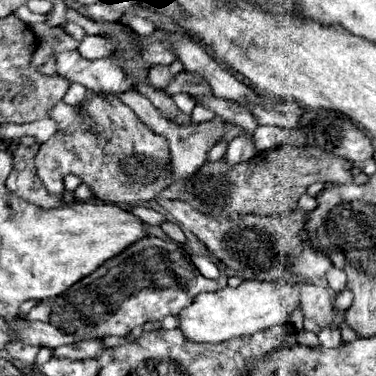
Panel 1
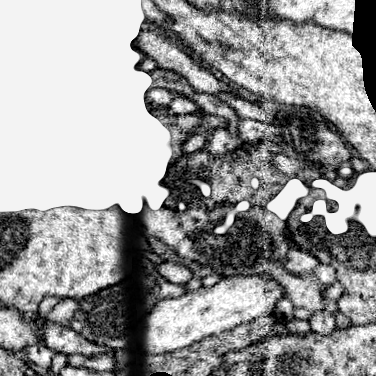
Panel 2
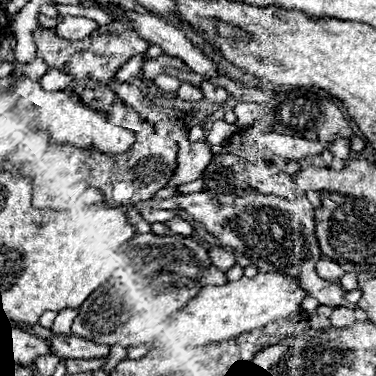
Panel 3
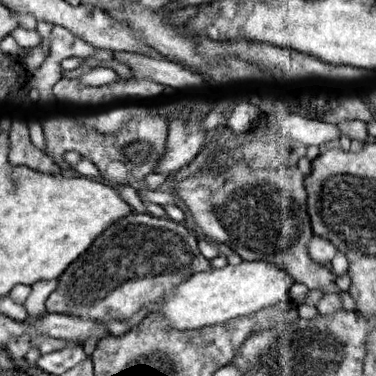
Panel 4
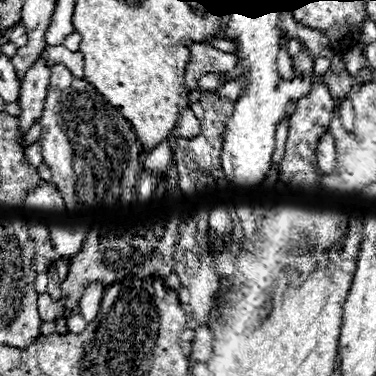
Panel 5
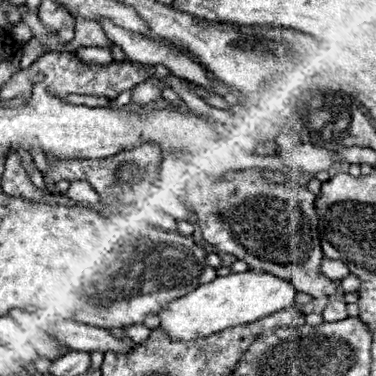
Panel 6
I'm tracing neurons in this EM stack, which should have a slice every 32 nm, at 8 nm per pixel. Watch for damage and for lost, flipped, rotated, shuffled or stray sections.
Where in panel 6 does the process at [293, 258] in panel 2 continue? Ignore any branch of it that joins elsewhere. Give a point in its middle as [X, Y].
[337, 272]

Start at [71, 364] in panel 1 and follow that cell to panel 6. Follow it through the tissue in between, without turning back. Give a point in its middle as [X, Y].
[74, 362]

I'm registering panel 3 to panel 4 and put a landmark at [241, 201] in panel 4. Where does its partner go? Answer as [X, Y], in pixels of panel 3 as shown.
[254, 215]

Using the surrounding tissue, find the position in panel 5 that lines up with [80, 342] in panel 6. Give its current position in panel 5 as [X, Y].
[28, 92]

